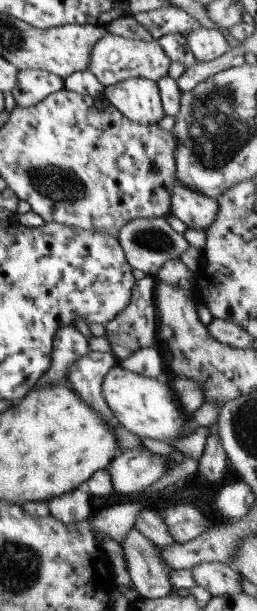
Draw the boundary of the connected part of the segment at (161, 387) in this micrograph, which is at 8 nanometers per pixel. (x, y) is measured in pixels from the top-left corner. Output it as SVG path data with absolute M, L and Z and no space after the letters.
M118 362L104 376L102 396L118 422L134 436L138 436L138 439L146 437L166 443L166 440L186 436L194 427L182 418L178 402L174 398L174 390L170 388L165 376L163 378L142 376L122 368Z

